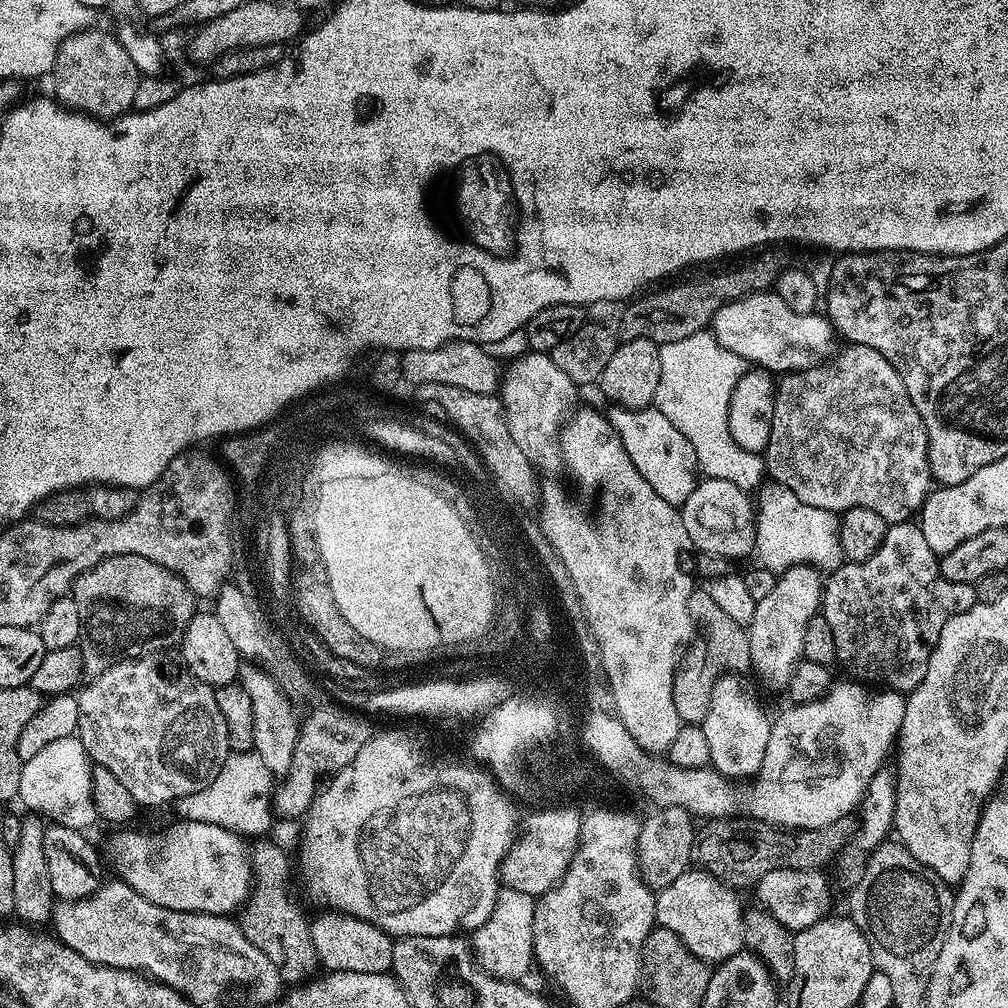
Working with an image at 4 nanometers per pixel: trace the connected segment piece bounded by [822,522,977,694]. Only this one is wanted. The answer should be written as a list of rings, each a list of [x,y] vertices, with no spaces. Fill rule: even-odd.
[[[916,522],[889,524],[886,530],[886,538],[882,538],[882,546],[878,546],[878,550],[874,550],[874,554],[870,554],[868,560],[841,564],[839,568],[827,573],[826,579],[822,584],[822,615],[826,618],[826,622],[830,625],[830,630],[834,634],[834,646],[836,647],[838,664],[841,664],[852,675],[849,677],[855,678],[857,681],[867,682],[872,686],[883,686],[885,689],[901,694],[914,691],[918,686],[918,682],[922,682],[922,678],[926,674],[928,659],[938,642],[938,634],[942,634],[942,626],[946,626],[946,622],[954,614],[970,610],[976,604],[976,590],[973,585],[963,584],[962,582],[950,582],[950,578],[946,578],[942,574],[940,557],[936,555],[934,550],[930,550],[919,523]]]

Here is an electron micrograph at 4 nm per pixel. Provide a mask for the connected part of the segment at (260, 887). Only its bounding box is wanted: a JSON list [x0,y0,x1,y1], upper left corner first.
[238,839,318,986]

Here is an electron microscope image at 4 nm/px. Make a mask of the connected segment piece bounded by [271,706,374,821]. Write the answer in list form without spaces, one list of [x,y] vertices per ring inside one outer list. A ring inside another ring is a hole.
[[[325,706],[314,709],[305,720],[303,717],[298,742],[294,746],[294,758],[290,758],[290,766],[287,772],[283,773],[281,780],[284,781],[281,784],[279,781],[271,793],[271,811],[284,820],[299,821],[307,816],[308,807],[312,805],[312,799],[321,783],[320,775],[323,772],[335,774],[350,762],[354,762],[358,750],[362,750],[362,746],[366,746],[366,742],[372,739],[373,735],[374,728],[369,721],[329,711]]]

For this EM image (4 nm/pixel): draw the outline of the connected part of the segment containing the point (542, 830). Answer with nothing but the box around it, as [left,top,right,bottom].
[499,806,581,898]

